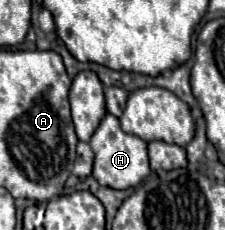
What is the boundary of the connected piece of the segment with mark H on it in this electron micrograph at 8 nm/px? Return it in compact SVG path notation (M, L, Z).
M106 114L96 132L90 138L90 146L94 150L94 170L92 176L100 186L108 186L114 190L126 190L138 186L150 172L148 166L148 154L146 154L146 142L138 136L126 134L120 128L120 122L116 116Z

